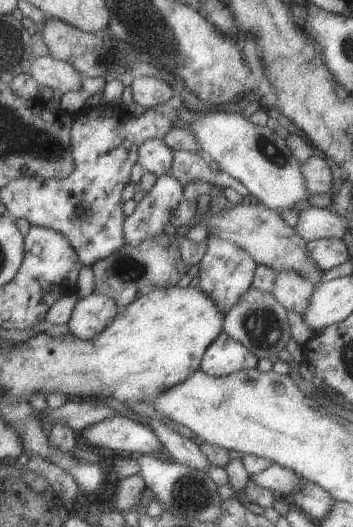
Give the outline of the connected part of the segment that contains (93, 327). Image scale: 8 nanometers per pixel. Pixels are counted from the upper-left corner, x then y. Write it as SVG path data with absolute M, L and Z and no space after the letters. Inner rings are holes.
M92 293L83 299L79 298L67 322L69 333L77 340L93 340L111 324L117 310L115 302L101 294Z

